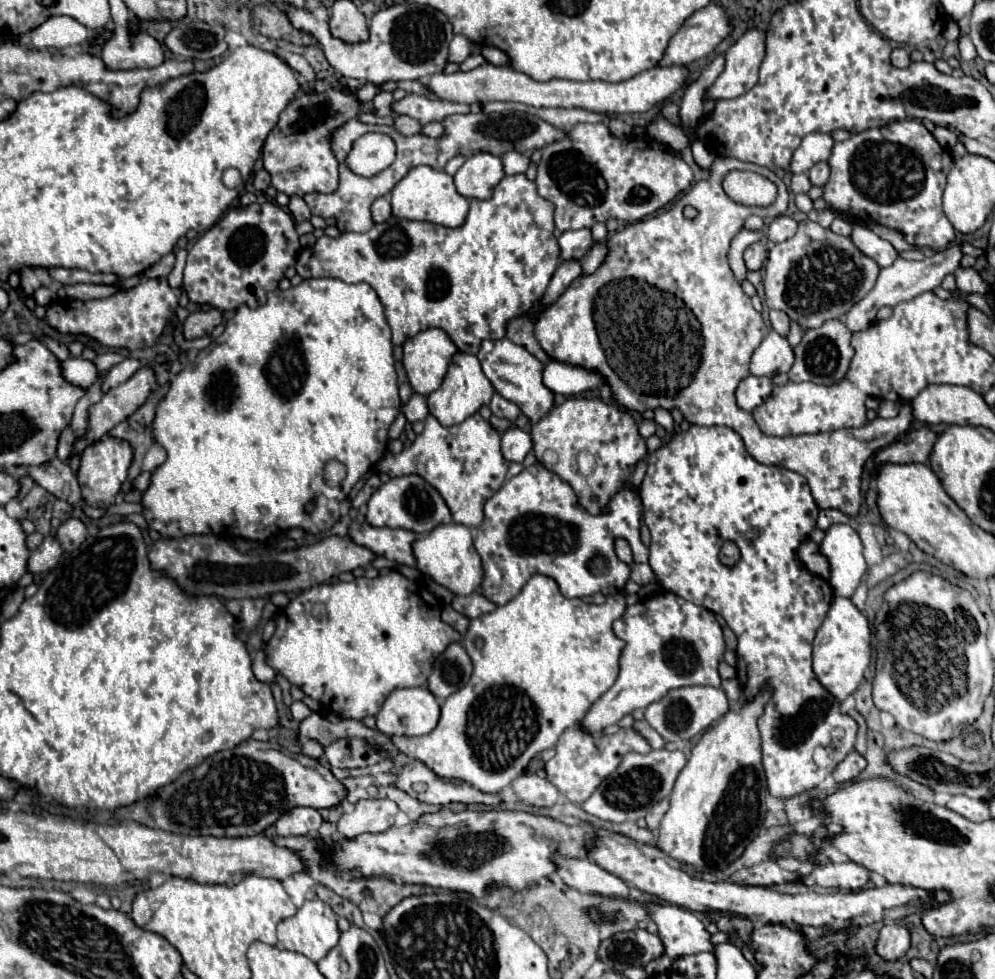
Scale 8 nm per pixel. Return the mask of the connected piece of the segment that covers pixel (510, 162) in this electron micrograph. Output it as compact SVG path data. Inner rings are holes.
M506 152L502 156L502 162L504 162L504 172L506 174L522 174L528 168L530 158L522 156L520 152Z

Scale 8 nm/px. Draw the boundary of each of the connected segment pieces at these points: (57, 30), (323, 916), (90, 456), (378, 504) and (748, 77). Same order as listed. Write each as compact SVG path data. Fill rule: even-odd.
M50 16L38 28L32 28L26 34L18 36L18 42L30 50L42 48L66 48L78 46L88 40L88 30L70 16Z
M310 900L304 902L302 908L298 908L298 912L286 920L282 920L278 924L278 948L280 950L292 950L292 952L300 952L306 958L310 958L312 962L322 960L330 948L336 946L340 938L340 930L336 924L336 914L330 908L330 904L322 902L322 900Z
M108 436L106 440L84 448L80 470L78 470L78 482L80 482L86 504L92 508L110 508L128 476L130 464L132 464L132 448L126 440Z
M410 474L410 476L390 478L372 494L372 498L368 500L366 522L374 528L382 528L382 526L406 528L416 534L426 534L432 532L438 524L450 524L452 516L438 490L432 488L424 478Z
M750 28L726 52L726 66L706 92L708 98L738 98L758 82L758 70L766 56L766 32Z

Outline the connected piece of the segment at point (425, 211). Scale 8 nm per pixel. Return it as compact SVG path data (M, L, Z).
M430 166L412 168L390 192L390 202L392 202L392 214L398 218L426 220L450 228L460 226L468 212L468 200L456 192L454 178L444 170L434 170Z

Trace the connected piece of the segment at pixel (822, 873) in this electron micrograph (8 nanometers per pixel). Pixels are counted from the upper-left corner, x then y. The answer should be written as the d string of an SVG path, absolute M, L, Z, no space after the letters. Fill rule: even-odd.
M826 862L818 864L808 876L802 876L796 884L804 884L810 890L818 888L862 888L868 882L868 870L854 862Z

